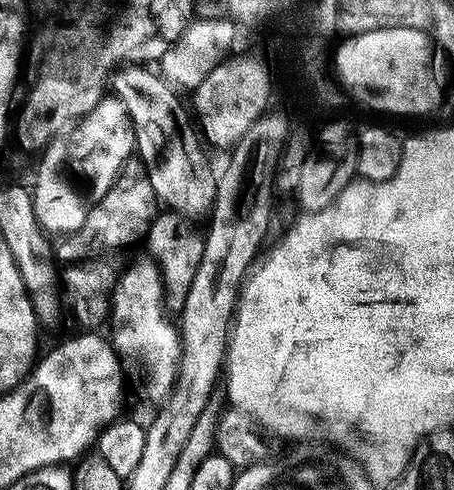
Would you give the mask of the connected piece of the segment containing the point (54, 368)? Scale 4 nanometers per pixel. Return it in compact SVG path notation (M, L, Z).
M84 333L81 337L76 337L73 341L64 341L57 349L52 349L48 354L41 356L34 366L34 378L36 377L36 385L44 392L44 397L48 400L48 425L52 429L74 429L74 447L78 451L84 451L88 448L95 446L99 442L100 434L103 430L107 429L114 421L121 416L120 413L120 400L124 397L124 373L120 367L122 357L119 352L114 348L113 342L106 339L103 341L100 337L95 337L92 333Z

